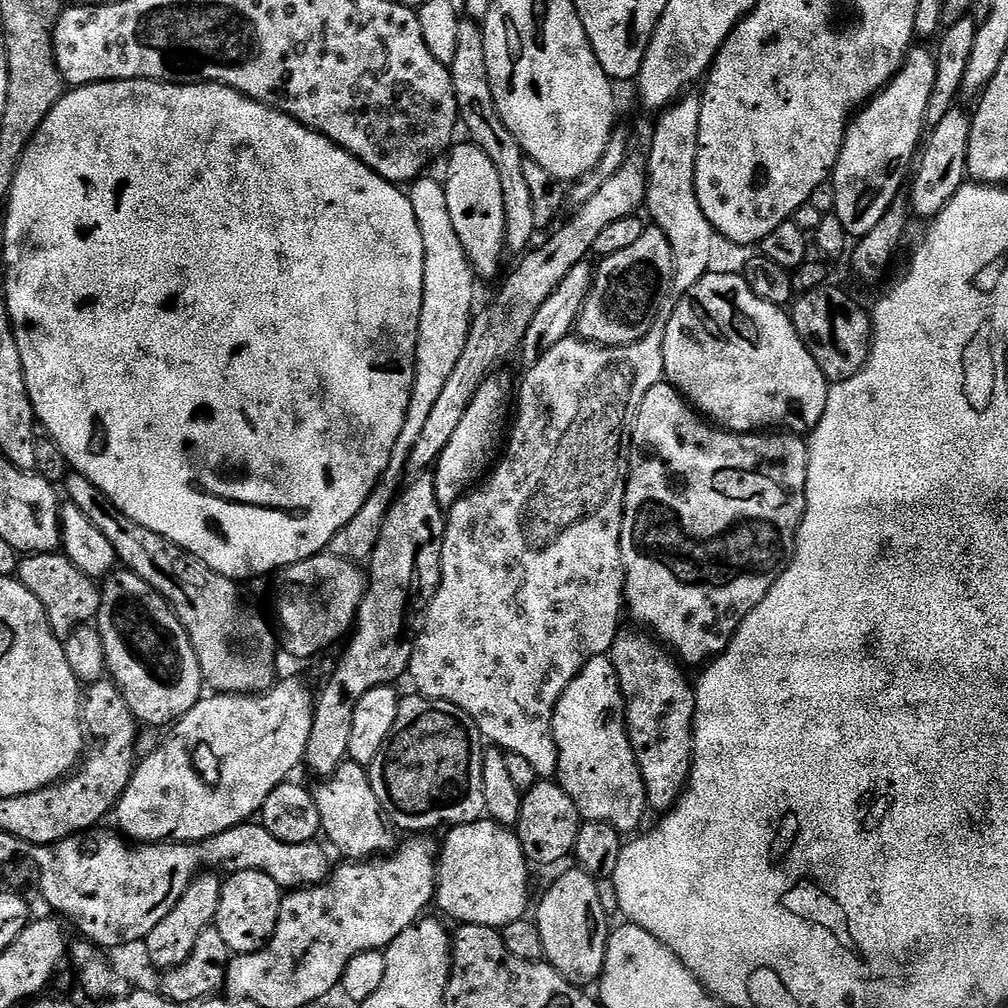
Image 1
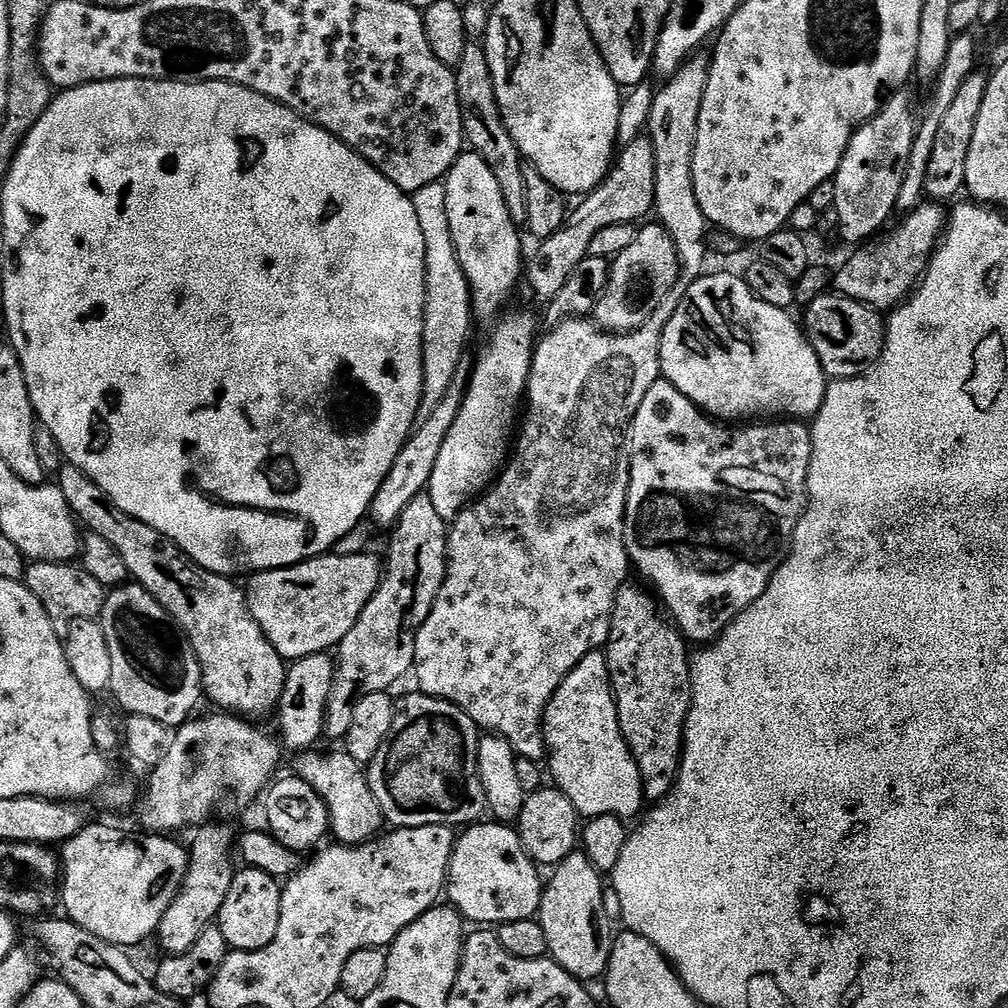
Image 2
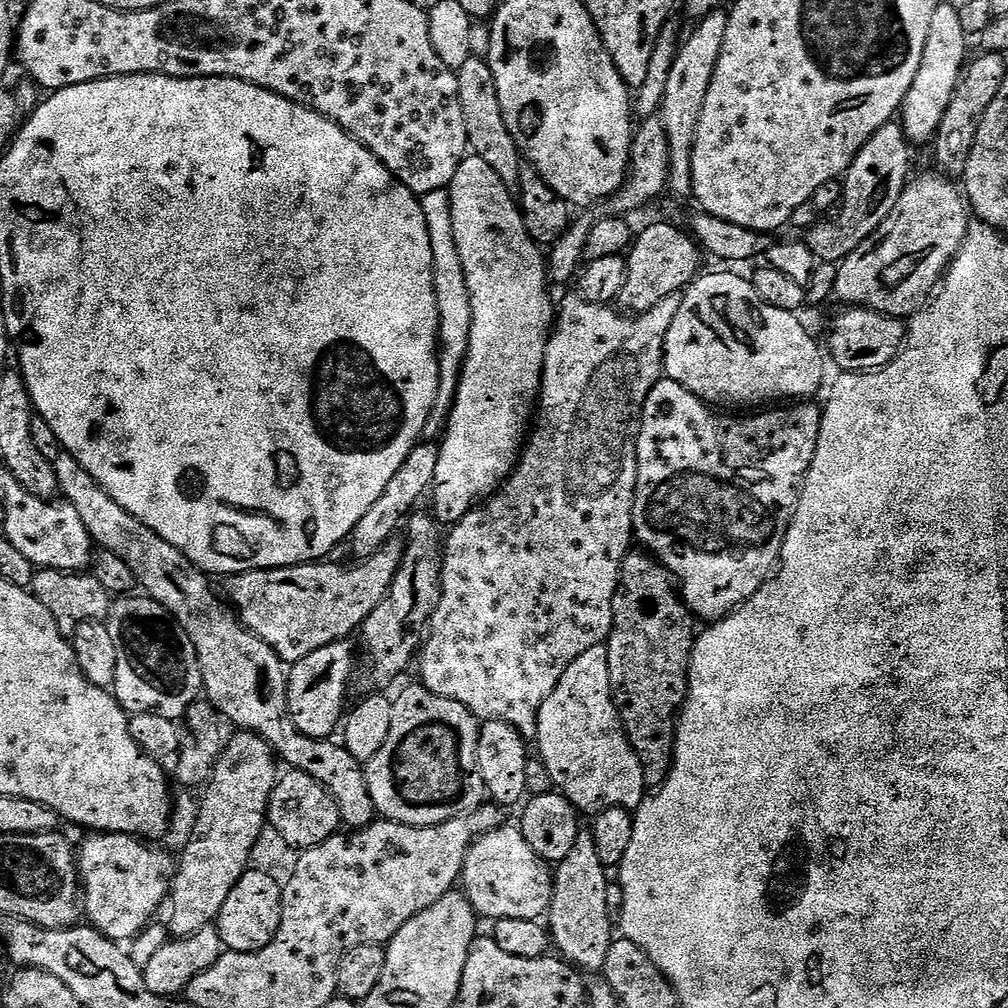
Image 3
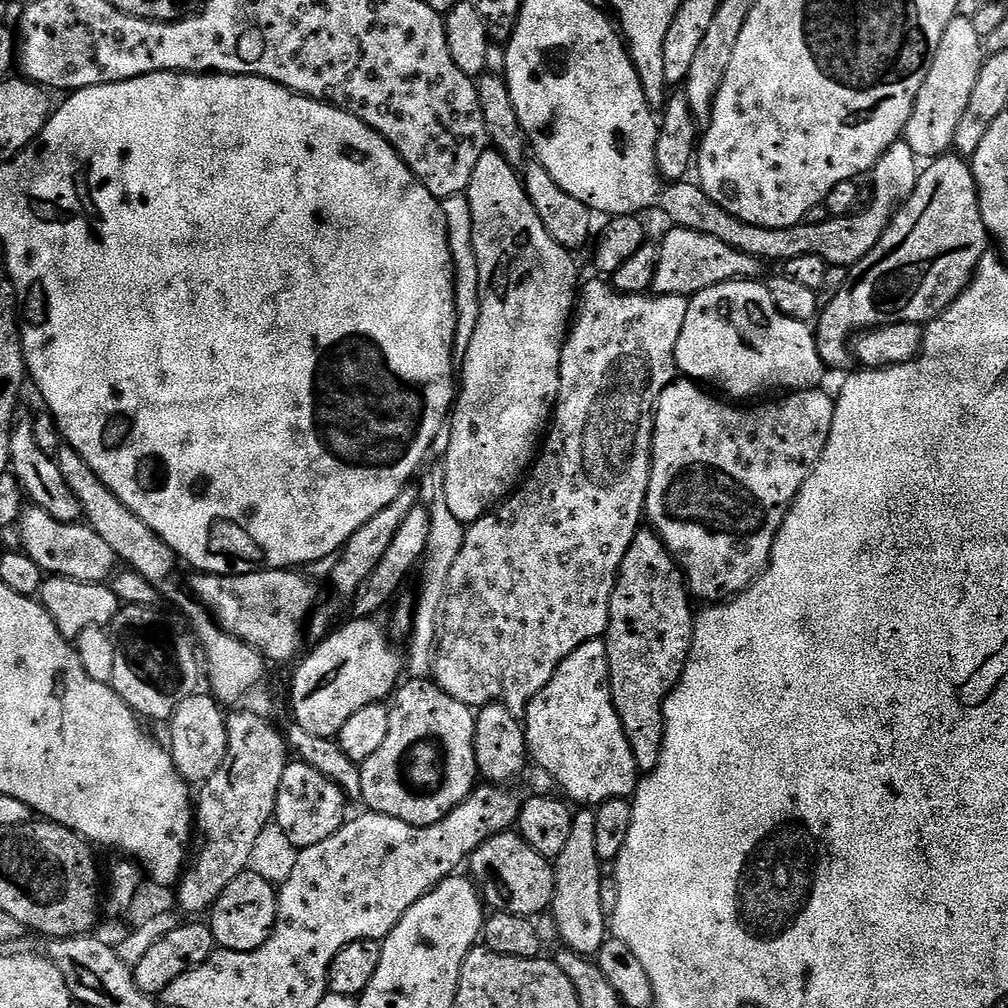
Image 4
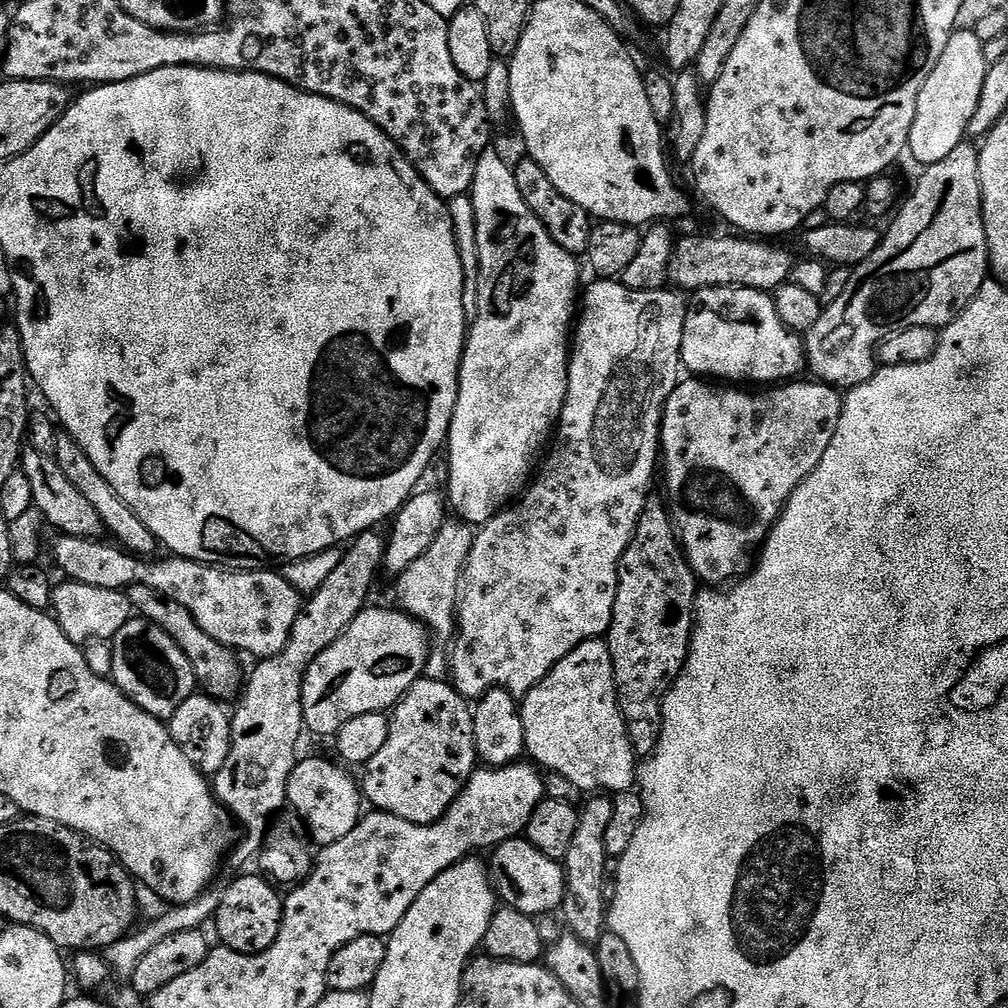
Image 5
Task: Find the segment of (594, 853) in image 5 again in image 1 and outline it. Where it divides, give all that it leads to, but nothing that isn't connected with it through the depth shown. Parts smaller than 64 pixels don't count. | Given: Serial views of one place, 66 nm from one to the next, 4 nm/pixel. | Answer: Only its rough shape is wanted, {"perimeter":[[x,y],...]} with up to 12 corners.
{"perimeter":[[578,866],[535,905],[544,960],[578,988],[604,969],[601,885]]}

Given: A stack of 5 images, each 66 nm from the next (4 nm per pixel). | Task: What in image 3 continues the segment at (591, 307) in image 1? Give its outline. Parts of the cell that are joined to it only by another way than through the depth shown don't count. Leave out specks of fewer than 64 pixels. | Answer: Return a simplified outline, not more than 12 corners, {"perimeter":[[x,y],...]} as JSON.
{"perimeter":[[652,224],[626,256],[625,313],[647,314],[697,279],[702,249]]}

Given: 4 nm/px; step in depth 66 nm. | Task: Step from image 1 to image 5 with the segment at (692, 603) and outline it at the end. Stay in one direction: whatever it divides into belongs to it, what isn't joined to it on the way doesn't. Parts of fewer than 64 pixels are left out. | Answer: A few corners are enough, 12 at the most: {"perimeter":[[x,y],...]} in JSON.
{"perimeter":[[684,378],[660,420],[697,581],[753,567],[842,396]]}

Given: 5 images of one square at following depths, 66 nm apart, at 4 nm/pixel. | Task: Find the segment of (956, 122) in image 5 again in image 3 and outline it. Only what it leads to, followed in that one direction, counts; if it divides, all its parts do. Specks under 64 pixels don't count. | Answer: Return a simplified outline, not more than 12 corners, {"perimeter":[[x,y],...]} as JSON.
{"perimeter":[[955,3],[934,10],[902,109],[913,145],[935,141],[970,40]]}

